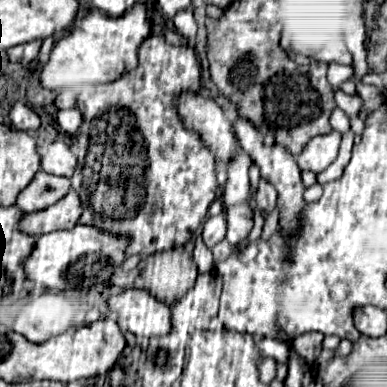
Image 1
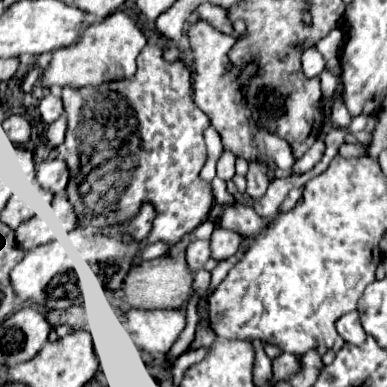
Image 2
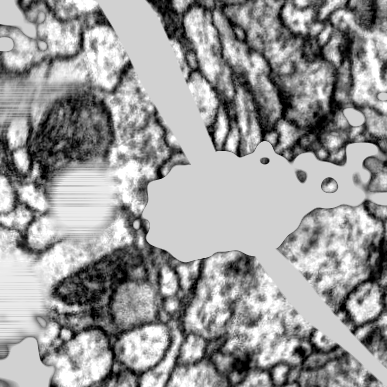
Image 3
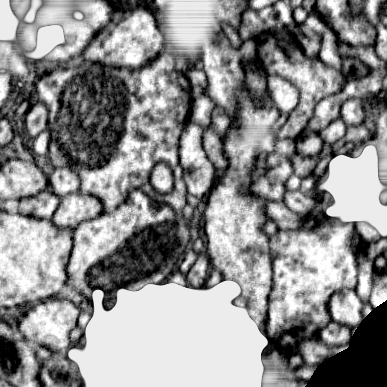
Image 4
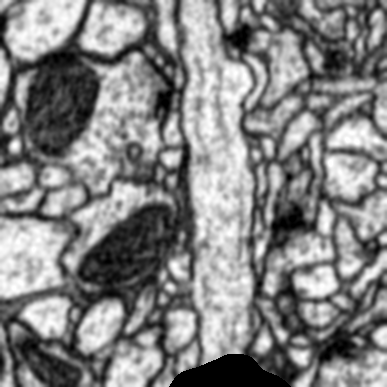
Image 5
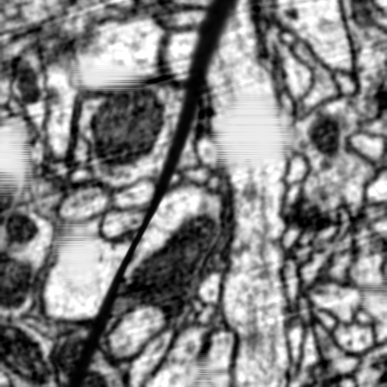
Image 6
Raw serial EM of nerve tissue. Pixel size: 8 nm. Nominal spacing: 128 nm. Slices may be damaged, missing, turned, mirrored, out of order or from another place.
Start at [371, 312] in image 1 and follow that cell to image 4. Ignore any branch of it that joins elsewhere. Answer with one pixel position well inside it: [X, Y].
[334, 335]

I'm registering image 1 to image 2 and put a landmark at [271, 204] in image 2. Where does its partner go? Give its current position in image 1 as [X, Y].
[285, 195]

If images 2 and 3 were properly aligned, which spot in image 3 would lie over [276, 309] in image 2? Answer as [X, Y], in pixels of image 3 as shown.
[244, 329]

